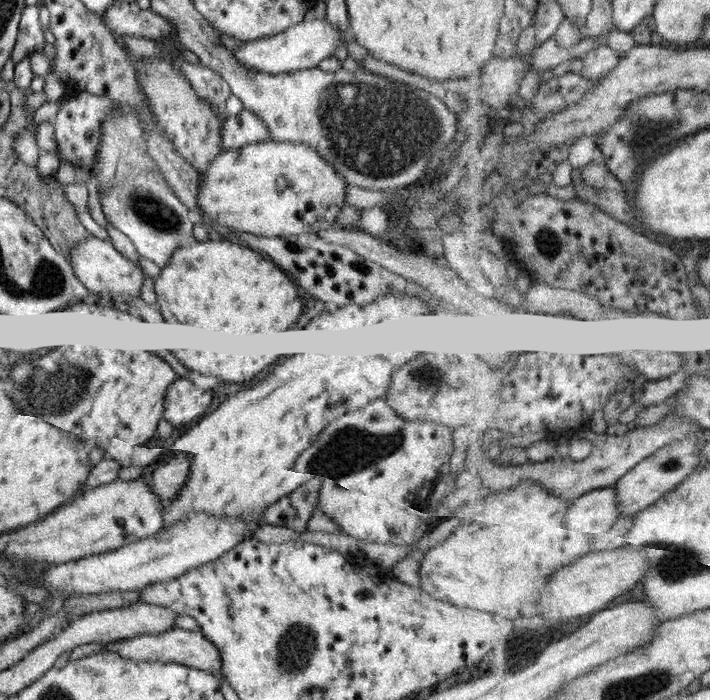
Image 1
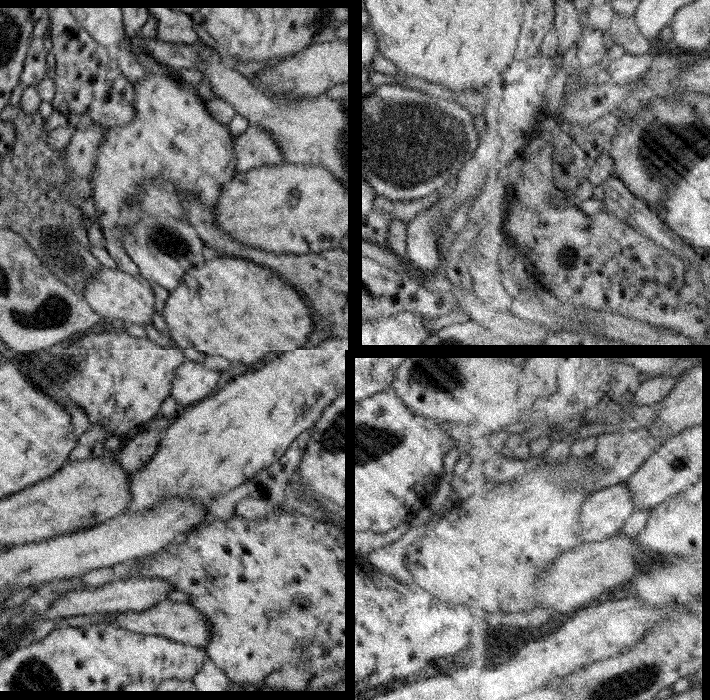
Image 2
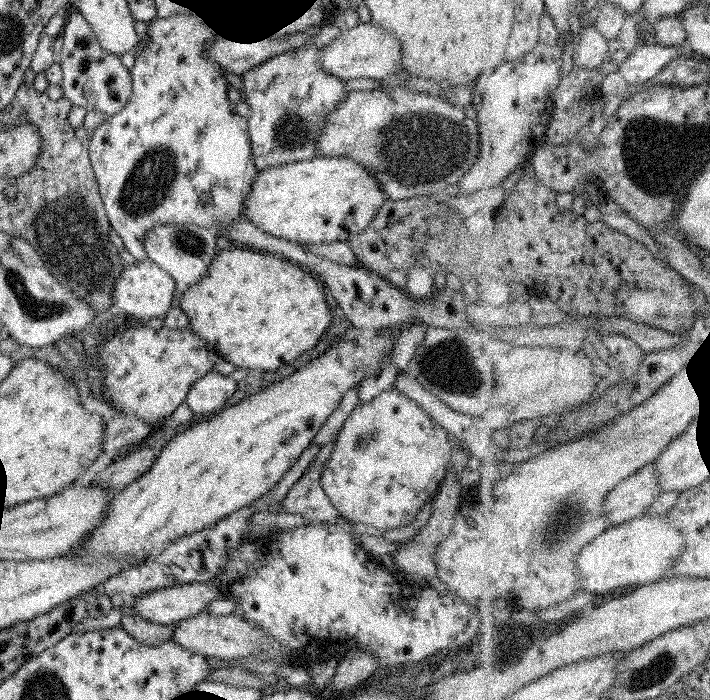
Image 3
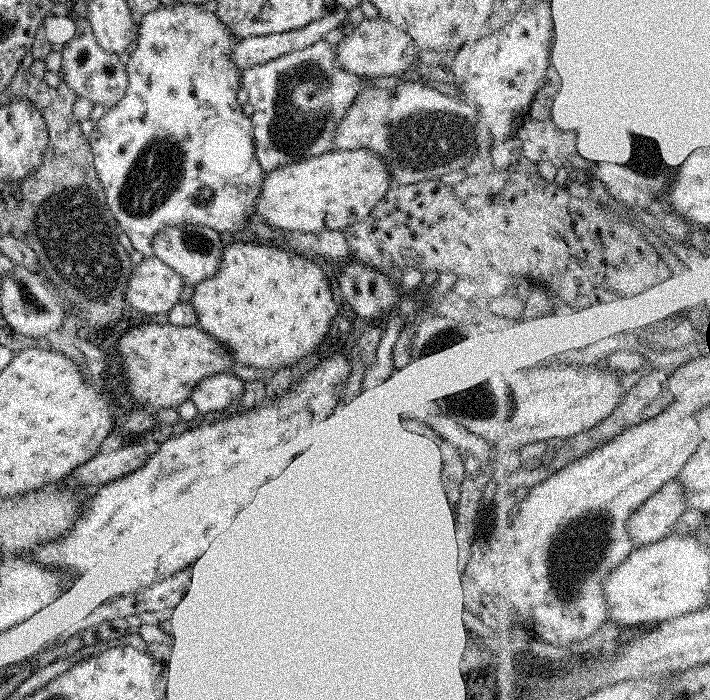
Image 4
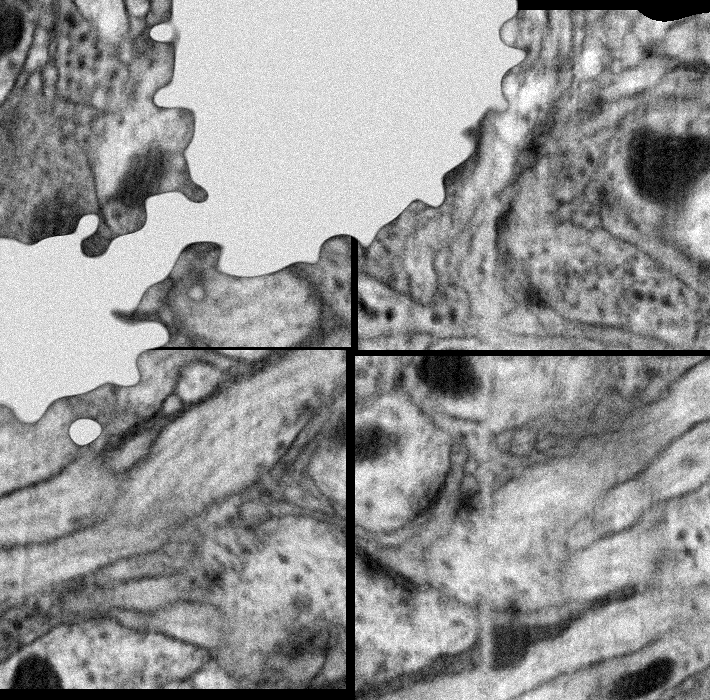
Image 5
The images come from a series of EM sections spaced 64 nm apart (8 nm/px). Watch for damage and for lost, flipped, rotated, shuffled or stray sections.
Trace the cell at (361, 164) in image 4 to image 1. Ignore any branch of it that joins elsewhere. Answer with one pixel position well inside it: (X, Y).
(272, 190)

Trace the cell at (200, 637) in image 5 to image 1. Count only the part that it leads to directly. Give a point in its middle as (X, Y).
(192, 648)

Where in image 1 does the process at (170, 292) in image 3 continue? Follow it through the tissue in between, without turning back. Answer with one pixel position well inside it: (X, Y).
(98, 264)

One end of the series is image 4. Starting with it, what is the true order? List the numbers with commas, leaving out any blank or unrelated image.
4, 3, 5, 2, 1

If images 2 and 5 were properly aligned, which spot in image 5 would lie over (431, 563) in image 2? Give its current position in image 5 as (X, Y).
(440, 560)

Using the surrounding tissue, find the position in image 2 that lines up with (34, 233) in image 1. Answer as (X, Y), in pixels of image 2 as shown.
(39, 261)

